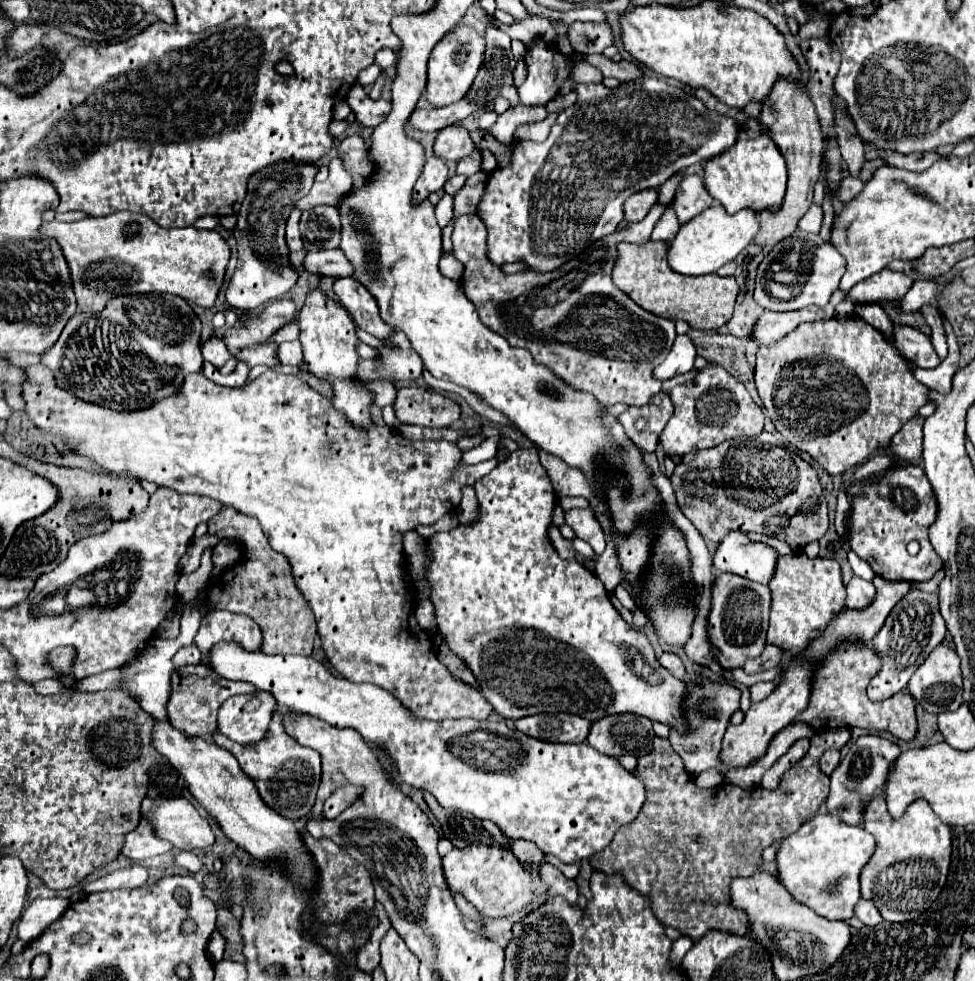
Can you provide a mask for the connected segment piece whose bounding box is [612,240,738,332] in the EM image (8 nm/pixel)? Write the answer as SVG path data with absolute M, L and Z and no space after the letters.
M646 242L646 246L620 244L618 262L612 272L614 284L626 292L640 308L670 320L684 320L690 328L712 332L722 328L734 310L738 296L738 284L734 278L720 278L718 274L706 276L682 276L674 274L666 262L666 242Z

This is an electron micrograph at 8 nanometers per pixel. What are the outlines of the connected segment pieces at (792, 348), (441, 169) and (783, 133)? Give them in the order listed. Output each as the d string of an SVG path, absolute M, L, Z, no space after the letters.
M850 316L844 322L832 318L826 322L802 324L782 340L760 346L756 356L756 390L772 424L784 438L790 438L798 446L802 444L802 452L808 452L812 460L832 476L848 472L872 458L880 448L886 448L892 436L914 418L918 408L928 400L928 386L914 380L906 360L876 328L858 316Z
M436 156L428 158L424 164L424 170L422 170L422 174L414 186L414 202L426 200L428 194L434 190L440 190L446 180L448 180L446 164Z
M778 78L778 82L774 82L760 112L760 126L774 140L788 166L788 190L784 196L784 204L778 212L760 212L760 230L756 234L756 244L774 246L796 230L798 220L808 212L812 204L812 188L822 178L820 166L824 154L824 134L818 122L814 102L806 92L806 84L794 82L790 78Z

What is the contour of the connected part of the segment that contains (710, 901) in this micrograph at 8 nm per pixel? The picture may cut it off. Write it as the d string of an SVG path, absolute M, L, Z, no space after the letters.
M848 728L814 734L814 738L810 738L810 750L806 752L806 756L798 760L782 776L782 782L776 790L764 790L764 788L742 790L732 784L720 784L718 788L712 790L698 790L694 786L694 780L686 774L682 760L672 750L670 742L656 738L654 750L646 756L640 756L638 768L632 772L646 786L646 804L634 822L618 830L610 846L606 846L604 850L600 850L590 858L592 868L608 876L620 872L622 880L630 884L630 888L638 890L642 896L652 900L650 910L664 926L672 926L680 934L690 936L694 942L698 942L710 930L722 930L722 932L744 936L746 914L730 908L728 904L730 880L736 876L750 876L758 870L766 870L768 874L776 876L776 864L774 862L764 864L760 856L762 850L772 846L776 840L790 836L804 822L816 816L816 812L820 810L822 802L828 796L828 790L812 790L812 772L814 768L818 770L818 760L828 748L836 748L836 750L844 748L850 736L852 732Z

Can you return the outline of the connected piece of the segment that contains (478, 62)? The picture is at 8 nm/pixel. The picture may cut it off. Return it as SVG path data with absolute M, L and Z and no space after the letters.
M458 24L456 28L452 28L434 46L430 60L428 60L428 86L426 86L428 102L432 102L432 106L440 108L440 106L448 106L448 104L460 100L468 92L474 76L478 74L478 68L482 66L484 50L486 50L486 40L480 32L476 32L474 28L470 28L466 24Z

